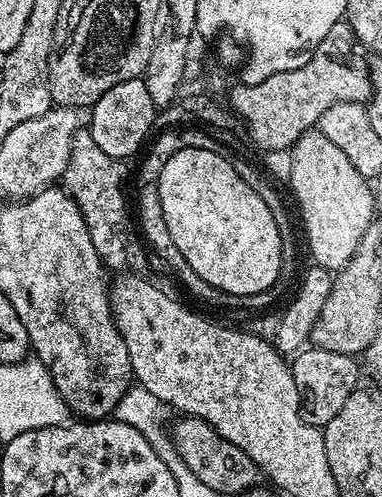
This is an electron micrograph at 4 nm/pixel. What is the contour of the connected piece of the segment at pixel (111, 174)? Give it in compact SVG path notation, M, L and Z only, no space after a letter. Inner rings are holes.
M81 129L74 137L70 161L62 176L63 190L78 205L86 221L86 229L90 229L90 241L94 241L98 257L109 266L122 262L128 251L128 235L124 232L128 203L124 200L124 175L120 167L117 160L106 157L106 153L98 149L94 137L87 129Z

